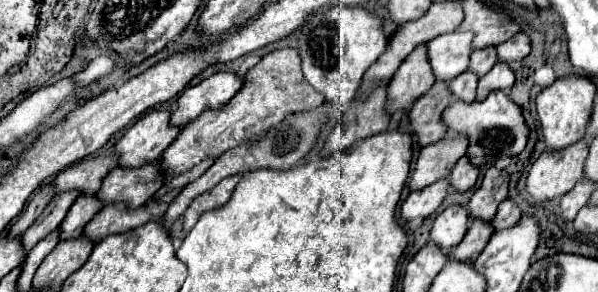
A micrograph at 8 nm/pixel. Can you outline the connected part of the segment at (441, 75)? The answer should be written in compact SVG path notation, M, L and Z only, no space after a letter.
M452 31L438 35L428 43L428 57L434 69L436 79L450 81L468 69L474 33L470 31Z

